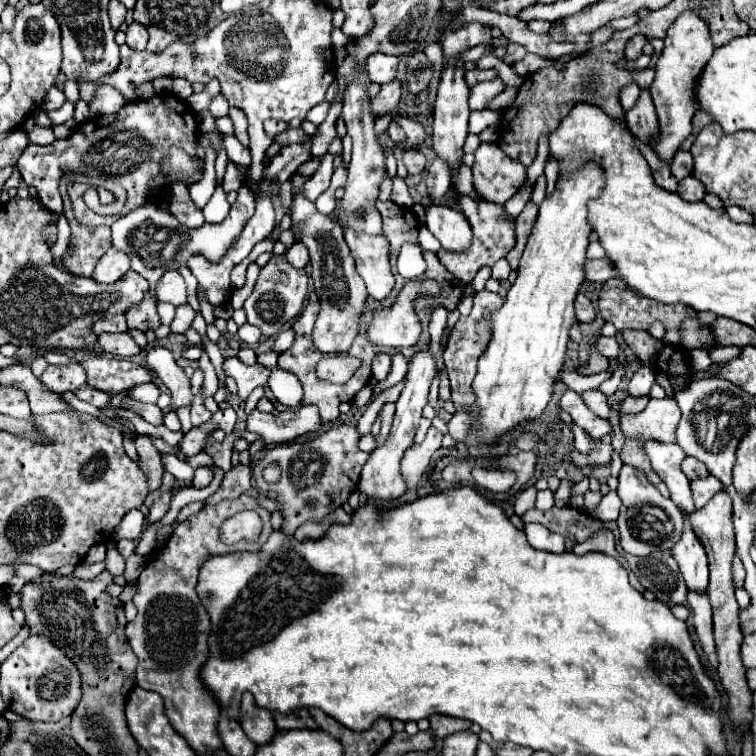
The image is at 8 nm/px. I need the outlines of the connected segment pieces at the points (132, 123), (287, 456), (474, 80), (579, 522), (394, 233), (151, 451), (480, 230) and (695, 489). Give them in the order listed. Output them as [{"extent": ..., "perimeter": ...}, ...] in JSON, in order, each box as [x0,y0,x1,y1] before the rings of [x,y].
[{"extent":[18,98,198,226],"perimeter":[[[150,98],[150,100],[136,100],[136,102],[128,102],[114,118],[98,118],[98,120],[88,120],[84,124],[78,124],[76,130],[70,134],[70,138],[66,140],[56,140],[48,146],[38,146],[38,144],[28,144],[26,146],[26,152],[20,156],[18,160],[18,170],[24,178],[24,182],[28,186],[34,186],[40,194],[40,200],[42,204],[52,210],[52,212],[58,212],[62,214],[64,208],[62,208],[62,198],[60,198],[60,192],[58,192],[58,182],[62,178],[62,172],[68,170],[72,174],[78,174],[78,176],[110,176],[112,180],[118,180],[122,182],[127,192],[127,200],[120,215],[100,216],[94,214],[92,210],[88,210],[88,206],[84,204],[82,200],[82,194],[86,192],[86,188],[82,184],[68,184],[68,194],[70,194],[70,200],[72,200],[72,206],[74,206],[74,212],[78,216],[78,220],[82,224],[88,224],[88,226],[98,226],[98,224],[112,224],[118,218],[125,216],[128,212],[132,211],[138,206],[150,202],[150,188],[154,184],[154,176],[164,176],[168,184],[172,184],[174,180],[170,180],[170,176],[166,176],[162,170],[160,170],[160,164],[162,160],[168,156],[170,152],[170,146],[178,146],[182,148],[188,156],[198,156],[196,154],[196,142],[198,142],[198,114],[192,112],[192,108],[180,108],[180,110],[174,110],[170,106],[166,106],[166,102],[162,98]]]},{"extent":[252,426,368,534],"perimeter":[[[332,426],[322,434],[306,438],[306,442],[300,440],[294,444],[274,446],[264,454],[262,460],[252,464],[254,478],[256,474],[262,474],[266,464],[278,464],[282,468],[280,482],[274,484],[274,488],[278,492],[278,500],[284,504],[284,534],[294,534],[296,528],[306,520],[322,520],[330,510],[342,506],[348,500],[350,492],[358,484],[360,470],[368,460],[368,454],[358,450],[358,440],[360,434],[356,426]]]},{"extent":[466,70,498,88],"perimeter":[[[470,70],[470,72],[466,72],[466,82],[468,82],[468,86],[472,88],[472,86],[476,86],[478,82],[482,82],[482,80],[494,80],[498,76],[498,72],[496,70]]]},{"extent":[522,508,618,550],"perimeter":[[[532,508],[530,512],[526,512],[522,516],[524,522],[538,522],[542,526],[546,526],[552,532],[560,532],[566,534],[566,548],[570,550],[576,542],[584,542],[588,540],[594,532],[598,530],[612,530],[616,536],[616,546],[618,546],[618,526],[616,522],[602,522],[596,518],[586,516],[582,510],[572,510],[572,508],[552,508],[548,512],[536,510]]]},{"extent":[376,200,418,292],"perimeter":[[[378,200],[376,206],[378,206],[378,212],[382,214],[384,236],[388,240],[392,240],[390,262],[392,262],[392,270],[396,276],[396,292],[398,292],[406,284],[406,280],[396,272],[396,258],[398,258],[398,252],[400,252],[400,246],[404,244],[404,240],[418,244],[418,220],[410,208],[398,206],[392,200],[386,200],[386,202]]]},{"extent":[136,434,164,490],"perimeter":[[[142,434],[136,438],[136,450],[140,454],[140,468],[148,476],[150,490],[156,490],[160,486],[162,474],[164,474],[164,468],[160,462],[160,452],[154,448],[150,436],[142,436]]]},{"extent":[436,194,516,282],"perimeter":[[[458,194],[456,196],[456,202],[460,204],[466,220],[470,222],[472,226],[472,244],[470,248],[466,248],[464,252],[448,252],[448,250],[440,250],[436,252],[438,260],[442,262],[442,266],[454,274],[456,278],[460,278],[462,282],[472,282],[472,278],[476,276],[476,272],[482,268],[482,266],[494,266],[494,262],[498,262],[500,258],[504,258],[516,244],[516,234],[514,234],[514,218],[508,218],[504,214],[504,208],[502,206],[496,206],[496,204],[490,204],[488,200],[482,200],[480,196],[478,198],[472,198],[472,196],[464,196],[464,194]]]},{"extent":[692,476,724,508],"perimeter":[[[706,476],[706,478],[696,478],[692,480],[692,494],[694,494],[694,504],[696,508],[702,508],[706,506],[706,502],[716,496],[718,492],[722,492],[724,486],[718,478],[714,476]]]}]

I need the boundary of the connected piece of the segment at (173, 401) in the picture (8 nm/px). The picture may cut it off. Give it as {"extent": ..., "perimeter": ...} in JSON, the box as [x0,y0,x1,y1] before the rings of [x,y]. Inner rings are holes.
{"extent":[146,346,192,410],"perimeter":[[[162,346],[150,348],[146,352],[146,360],[150,370],[156,372],[156,376],[166,384],[170,390],[170,408],[180,410],[184,406],[192,404],[192,390],[190,390],[190,380],[184,374],[184,370],[176,364],[174,354]]]}

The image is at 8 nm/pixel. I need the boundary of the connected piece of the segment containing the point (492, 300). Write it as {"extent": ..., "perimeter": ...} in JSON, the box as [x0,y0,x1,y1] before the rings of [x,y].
{"extent":[444,290,504,406],"perimeter":[[[482,290],[478,294],[474,294],[474,308],[470,312],[470,316],[460,318],[458,324],[454,326],[446,350],[444,350],[444,364],[448,370],[448,378],[450,378],[450,388],[452,388],[452,402],[458,406],[472,406],[474,404],[474,390],[472,390],[472,380],[476,376],[476,362],[482,356],[482,352],[486,350],[486,344],[490,342],[490,322],[486,322],[484,312],[490,310],[498,310],[504,304],[504,298],[500,294],[492,294],[488,290]]]}

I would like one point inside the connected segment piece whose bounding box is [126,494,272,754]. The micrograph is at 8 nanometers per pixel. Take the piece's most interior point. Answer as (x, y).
(169, 633)

